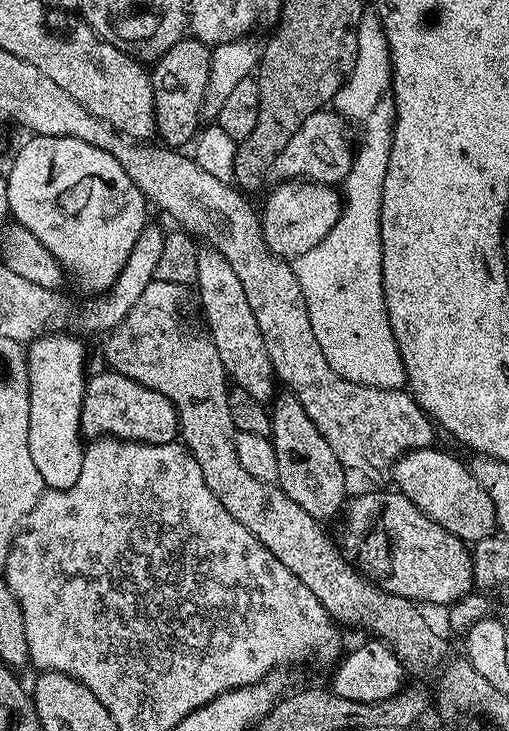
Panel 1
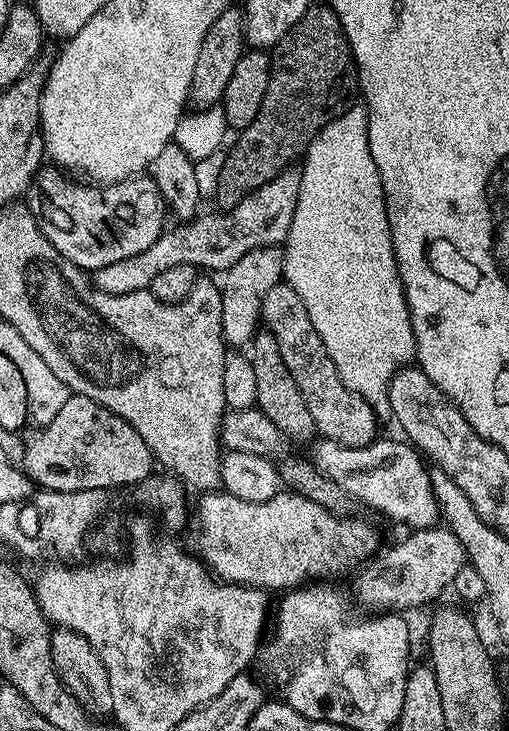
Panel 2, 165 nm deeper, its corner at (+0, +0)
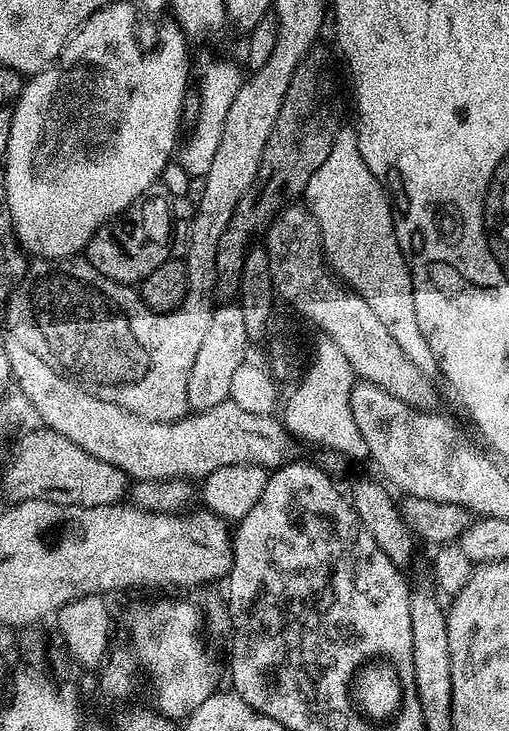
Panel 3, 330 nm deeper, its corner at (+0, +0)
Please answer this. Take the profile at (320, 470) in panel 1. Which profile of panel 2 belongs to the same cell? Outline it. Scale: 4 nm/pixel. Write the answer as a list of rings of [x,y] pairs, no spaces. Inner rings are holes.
[[[267,330],[257,331],[252,337],[246,355],[254,366],[257,390],[255,407],[259,408],[262,414],[266,414],[266,418],[270,418],[270,422],[274,422],[274,426],[278,426],[280,433],[289,441],[308,439],[311,441],[317,435],[314,418],[310,418],[310,409],[302,399],[302,390],[298,390],[294,377],[290,375],[286,361],[282,358],[278,338],[274,338],[274,334],[270,334]]]

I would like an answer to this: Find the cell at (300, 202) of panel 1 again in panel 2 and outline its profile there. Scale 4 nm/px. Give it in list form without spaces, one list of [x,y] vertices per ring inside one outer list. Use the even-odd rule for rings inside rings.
[[[280,246],[250,250],[250,254],[242,254],[242,258],[238,258],[238,262],[234,262],[234,266],[223,273],[220,289],[222,330],[224,343],[229,349],[240,350],[251,345],[252,337],[256,335],[261,323],[262,298],[266,298],[266,294],[270,294],[270,290],[274,290],[274,286],[283,280],[284,249]]]

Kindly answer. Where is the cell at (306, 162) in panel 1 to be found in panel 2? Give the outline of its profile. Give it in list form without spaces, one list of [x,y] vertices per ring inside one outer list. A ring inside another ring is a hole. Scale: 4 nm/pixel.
[[[292,166],[285,168],[273,180],[266,182],[266,186],[242,198],[242,202],[229,212],[211,210],[205,216],[200,214],[187,222],[177,223],[177,228],[165,227],[154,246],[142,250],[142,254],[95,269],[90,276],[92,283],[98,290],[106,290],[106,294],[147,292],[162,270],[189,264],[198,270],[213,268],[217,274],[223,274],[238,262],[238,258],[242,258],[242,254],[250,254],[250,250],[283,245],[288,238],[290,222],[294,222],[294,206],[298,206],[300,172],[294,169]]]

